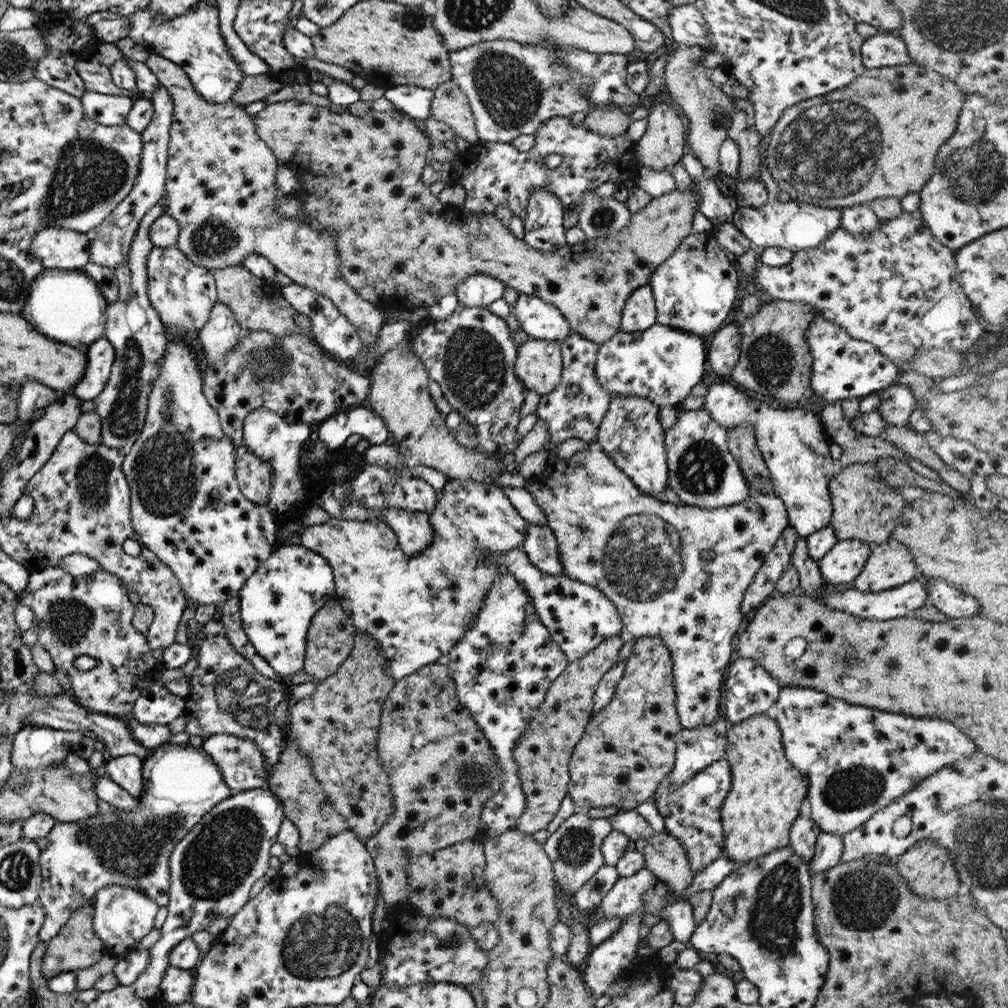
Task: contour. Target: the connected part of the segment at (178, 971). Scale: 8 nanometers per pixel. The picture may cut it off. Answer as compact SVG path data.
M170 967L165 972L162 984L160 984L160 993L166 1003L178 1006L188 1001L192 995L194 982L191 969Z

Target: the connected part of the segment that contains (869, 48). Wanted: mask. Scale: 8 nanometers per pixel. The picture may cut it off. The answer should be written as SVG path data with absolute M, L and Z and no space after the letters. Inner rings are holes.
M882 31L865 40L861 46L861 57L867 69L914 62L907 52L905 43L898 38L897 33Z

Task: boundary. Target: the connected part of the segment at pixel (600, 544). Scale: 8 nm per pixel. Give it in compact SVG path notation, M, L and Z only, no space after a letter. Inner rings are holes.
M598 441L588 443L583 449L577 450L568 458L550 457L545 464L544 470L535 477L530 477L526 482L526 491L536 499L536 505L542 509L546 516L548 527L556 537L560 563L563 574L575 581L585 582L600 589L616 606L622 620L624 634L628 637L655 636L661 638L670 651L673 658L673 677L676 693L677 713L684 729L698 729L704 725L711 725L718 716L718 700L722 696L722 684L724 684L724 672L730 664L730 656L734 650L734 637L739 634L744 614L739 611L744 593L758 569L762 567L766 556L770 554L774 544L784 533L788 524L788 516L785 506L775 494L752 494L746 501L730 507L705 508L688 506L676 506L666 499L651 500L646 493L636 487L628 475L616 466L615 460L601 447Z

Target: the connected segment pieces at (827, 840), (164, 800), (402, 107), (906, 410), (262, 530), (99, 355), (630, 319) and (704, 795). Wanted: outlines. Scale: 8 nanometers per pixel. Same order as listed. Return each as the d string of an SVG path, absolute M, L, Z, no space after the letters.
M821 831L818 835L814 856L808 864L811 874L824 872L840 863L843 853L842 836Z
M168 742L155 747L149 755L141 768L143 789L138 798L139 805L133 811L122 810L119 815L98 813L81 821L56 822L48 836L32 840L41 850L43 881L38 899L45 910L45 919L39 930L40 941L54 938L75 910L91 902L99 890L111 884L132 886L145 892L159 907L166 907L169 901L171 851L211 808L233 794L219 767L208 754L204 754L202 746L195 748L189 742L182 745Z
M399 85L385 89L384 97L392 102L397 114L406 115L420 124L431 116L434 93L433 90L413 85Z
M890 383L886 388L880 389L878 393L881 401L877 411L882 418L890 425L916 431L914 428L908 428L908 417L915 408L912 391L900 383Z
M169 338L167 342L167 355L161 364L161 374L154 382L153 389L149 394L147 417L140 431L139 437L133 446L127 449L123 460L123 473L131 488L130 492L130 520L132 530L137 534L136 540L152 552L160 561L168 565L180 581L183 593L188 599L196 604L215 604L217 607L227 601L227 598L239 594L242 585L252 576L252 573L270 557L270 554L277 549L278 542L278 520L269 511L267 505L258 505L244 498L238 490L236 482L236 454L234 454L234 442L230 442L228 436L224 436L219 416L203 393L203 371L204 364L201 358L201 351L194 345L193 338Z
M102 337L85 348L87 365L82 380L70 389L71 393L82 401L94 400L107 383L115 359L112 343Z
M649 285L634 290L633 294L626 299L622 314L622 331L643 331L656 324L657 310L655 298Z
M722 758L712 762L702 772L691 776L679 787L673 785L668 774L653 794L657 809L664 818L666 830L679 839L685 848L694 875L712 864L716 858L726 854L721 808L731 787L731 772L730 763Z

